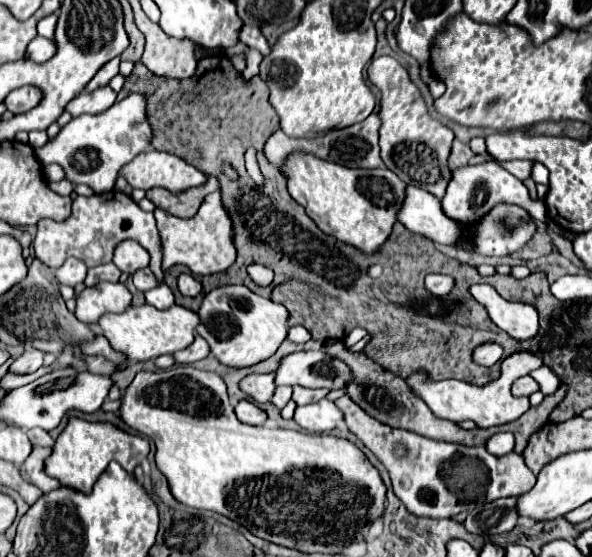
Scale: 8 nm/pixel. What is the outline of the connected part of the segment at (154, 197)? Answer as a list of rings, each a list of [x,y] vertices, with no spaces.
[[[208,176],[208,180],[202,184],[202,186],[194,186],[194,188],[188,188],[184,192],[170,192],[170,190],[164,190],[164,188],[152,188],[146,192],[146,198],[152,200],[158,208],[174,214],[174,216],[194,216],[204,200],[204,196],[210,192],[210,190],[218,190],[220,188],[220,182],[216,176]]]

